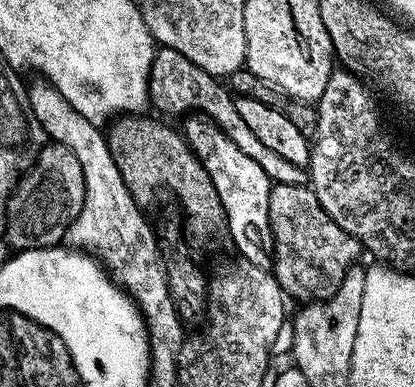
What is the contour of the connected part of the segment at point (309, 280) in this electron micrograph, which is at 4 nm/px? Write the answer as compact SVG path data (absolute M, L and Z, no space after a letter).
M278 184L269 194L269 222L275 243L273 275L288 297L298 302L328 300L338 290L348 268L356 263L361 245L317 202L317 194L307 184Z

